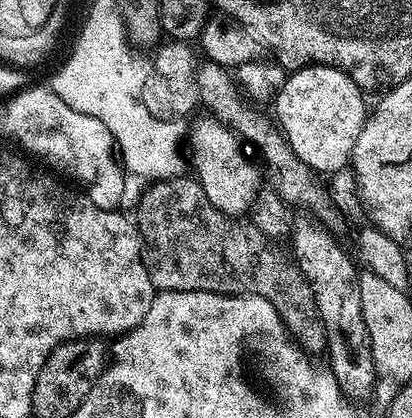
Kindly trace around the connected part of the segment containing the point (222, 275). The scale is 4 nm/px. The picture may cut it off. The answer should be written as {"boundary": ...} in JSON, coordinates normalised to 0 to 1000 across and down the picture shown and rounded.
{"boundary":[[[442,419],[425,426],[410,426],[405,433],[379,433],[357,445],[347,464],[340,467],[335,488],[323,500],[323,526],[337,548],[337,567],[347,577],[347,627],[352,629],[352,648],[362,648],[362,667],[371,677],[371,687],[388,701],[408,701],[410,696],[507,696],[510,701],[544,701],[553,711],[590,711],[595,703],[624,706],[633,715],[643,715],[653,725],[663,725],[663,744],[672,744],[672,754],[687,766],[687,780],[704,797],[709,816],[728,825],[750,849],[782,847],[794,833],[794,785],[779,763],[779,744],[769,744],[769,715],[760,706],[760,687],[740,667],[740,658],[728,648],[726,636],[694,603],[684,605],[675,596],[670,579],[650,567],[624,543],[614,543],[607,524],[592,524],[587,517],[561,519],[546,505],[527,505],[527,495],[517,495],[517,486],[507,486],[507,476],[498,467],[498,457],[471,421]]]}

